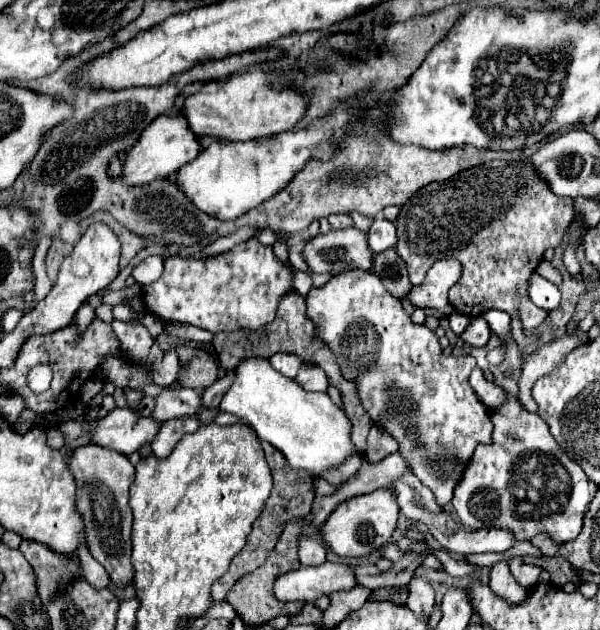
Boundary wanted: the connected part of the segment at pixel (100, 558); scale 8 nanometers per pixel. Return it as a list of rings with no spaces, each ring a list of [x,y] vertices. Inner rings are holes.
[[[97,444],[75,448],[67,462],[69,472],[75,478],[77,494],[75,506],[85,522],[87,546],[91,556],[109,572],[111,580],[123,588],[133,580],[131,568],[131,508],[129,508],[129,486],[135,480],[135,468],[127,456]]]

